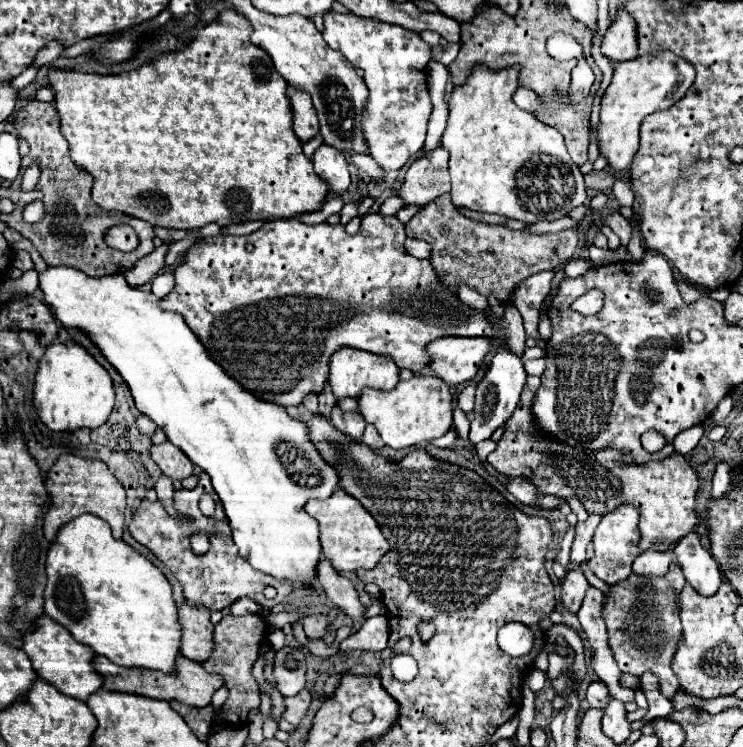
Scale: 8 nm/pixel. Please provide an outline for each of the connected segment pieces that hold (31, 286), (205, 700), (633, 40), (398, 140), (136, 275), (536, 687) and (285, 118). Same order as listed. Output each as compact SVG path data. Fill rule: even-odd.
M27 270L19 280L7 280L1 284L3 294L13 294L13 296L25 296L25 294L35 294L39 288L39 276L37 270Z
M95 656L93 658L95 670L103 676L103 688L105 690L117 690L117 692L131 692L131 694L141 694L141 696L155 696L157 700L179 700L191 706L207 706L211 704L211 696L215 690L223 686L223 678L219 674L207 672L199 662L191 662L185 656L175 658L175 672L155 672L155 670L141 670L141 668L123 668L107 660L105 656Z
M619 8L615 20L611 22L611 26L603 36L601 54L613 62L623 62L635 58L637 52L639 52L639 42L637 42L635 18L627 10Z
M335 14L325 20L325 42L339 50L353 68L363 70L363 80L369 98L363 106L363 136L369 156L383 172L397 172L413 158L425 144L427 120L433 104L427 92L427 62L431 60L431 46L423 42L417 32L401 26L383 24L373 18L355 14ZM425 70L425 72L423 72Z
M161 244L161 246L155 248L151 254L143 256L141 260L137 260L135 266L125 272L127 284L137 288L137 286L143 286L143 284L151 282L151 280L165 268L167 250L169 250L169 244Z
M531 668L531 672L527 674L527 686L533 690L533 692L539 692L547 682L547 672L539 670L539 668Z
M221 10L219 16L199 28L197 36L187 42L181 50L167 52L157 56L155 60L141 64L139 68L131 72L121 74L93 74L93 72L81 72L81 70L67 70L67 68L51 68L47 78L55 92L55 106L57 114L61 118L61 132L69 142L71 148L71 160L87 170L93 178L93 200L105 208L105 210L117 210L123 214L137 216L141 220L147 220L151 226L165 226L165 228L183 228L183 230L199 230L209 222L215 222L219 226L229 224L243 224L251 220L263 220L263 218L293 218L301 212L313 212L319 210L325 196L327 196L327 184L319 180L313 172L313 162L303 154L303 148L293 132L293 108L291 100L287 96L287 82L275 72L271 58L267 52L263 52L259 46L251 44L249 40L251 24L247 24L247 18L241 16L235 10Z

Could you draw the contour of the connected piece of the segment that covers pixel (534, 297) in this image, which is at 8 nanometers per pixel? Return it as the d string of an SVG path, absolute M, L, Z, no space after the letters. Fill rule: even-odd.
M543 270L539 274L535 274L527 282L519 284L519 290L513 298L513 304L517 306L517 310L523 316L525 332L531 334L535 340L539 340L539 334L537 334L539 308L541 308L541 302L547 298L549 290L551 290L553 276L555 276L555 272L551 272L551 270Z

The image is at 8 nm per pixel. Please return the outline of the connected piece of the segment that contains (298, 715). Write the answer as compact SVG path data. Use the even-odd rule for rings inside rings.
M305 690L305 698L303 698L303 694L297 694L293 698L283 698L283 704L285 704L283 720L291 722L297 728L301 724L301 718L307 714L307 708L309 708L309 702L311 702L307 698L311 698L309 690Z

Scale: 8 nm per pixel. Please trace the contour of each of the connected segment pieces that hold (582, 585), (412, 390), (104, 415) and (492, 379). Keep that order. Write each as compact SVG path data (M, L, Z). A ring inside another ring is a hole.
M577 564L573 570L567 572L567 576L563 578L563 584L561 584L561 598L563 598L563 604L565 608L569 608L569 612L577 612L581 602L583 602L583 596L587 592L591 584L587 582L585 574L583 574L583 564Z
M415 374L411 380L399 382L393 390L365 388L359 396L359 412L363 414L365 422L375 424L383 442L391 448L419 446L421 442L443 436L453 424L449 386L431 374Z
M53 342L39 362L33 402L41 420L55 432L73 432L77 428L93 430L109 418L115 402L115 388L109 372L79 342Z
M501 344L501 346L497 348L497 352L493 354L485 376L483 376L481 382L477 384L475 420L471 422L471 434L469 434L469 438L471 438L473 444L491 438L491 434L493 434L501 424L505 424L505 420L513 414L513 410L515 410L517 402L519 402L519 396L521 396L521 390L523 390L523 386L525 386L525 380L527 380L527 372L525 372L525 368L523 368L521 356L517 356L507 344Z

